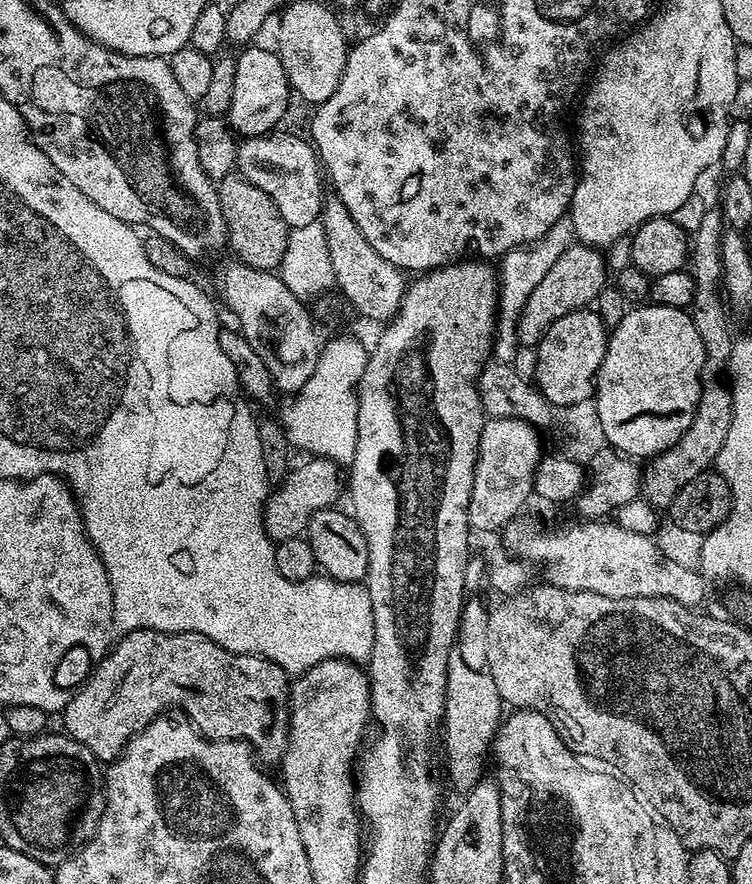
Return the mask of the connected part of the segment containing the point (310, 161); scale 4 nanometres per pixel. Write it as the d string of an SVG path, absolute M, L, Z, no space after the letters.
M273 131L267 136L250 136L239 141L235 171L250 186L258 186L262 194L270 194L274 206L278 206L278 214L288 223L289 229L298 226L310 226L320 218L322 191L320 192L320 176L322 180L322 165L317 157L316 149L307 139L300 136L291 136L288 132Z

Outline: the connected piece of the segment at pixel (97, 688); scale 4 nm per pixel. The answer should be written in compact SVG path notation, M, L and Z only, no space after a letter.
M139 628L123 633L119 639L93 667L96 669L89 674L88 681L72 692L70 702L62 710L63 731L89 748L97 760L116 760L129 738L142 731L151 720L165 710L179 710L208 740L243 740L245 744L252 745L255 755L265 765L279 765L288 745L290 695L290 676L282 666L261 656L231 652L210 642L210 638L193 632L159 632Z

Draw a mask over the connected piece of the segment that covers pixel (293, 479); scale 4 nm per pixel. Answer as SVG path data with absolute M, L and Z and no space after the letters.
M308 458L305 461L297 468L295 465L286 479L279 481L268 493L268 501L264 504L264 529L273 542L304 536L312 515L323 508L333 507L336 499L342 496L341 465L323 458Z

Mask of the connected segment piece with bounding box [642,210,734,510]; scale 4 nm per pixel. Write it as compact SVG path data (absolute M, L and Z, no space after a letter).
M709 210L702 218L702 226L690 236L690 271L696 283L696 302L690 315L694 326L698 326L698 334L702 334L704 343L704 369L700 381L700 401L694 414L694 422L690 422L690 430L674 442L659 456L651 457L642 472L642 496L654 507L666 510L674 502L678 490L686 486L698 474L709 471L718 458L718 450L722 450L722 442L726 442L726 433L730 430L730 422L734 418L732 405L732 389L719 376L725 375L728 359L732 354L734 333L728 329L726 300L722 295L722 250L726 221L719 211Z

